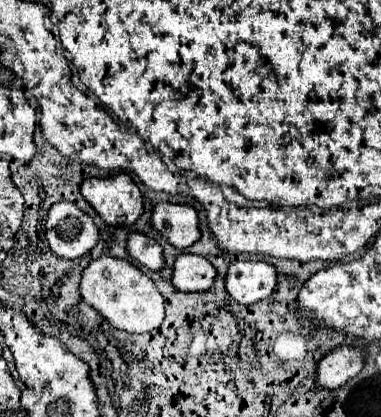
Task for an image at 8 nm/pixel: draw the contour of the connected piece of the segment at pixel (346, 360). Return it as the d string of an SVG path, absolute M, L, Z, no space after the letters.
M341 345L333 349L317 363L315 391L337 389L345 385L363 369L363 357L365 353L361 349L353 349L349 345Z

